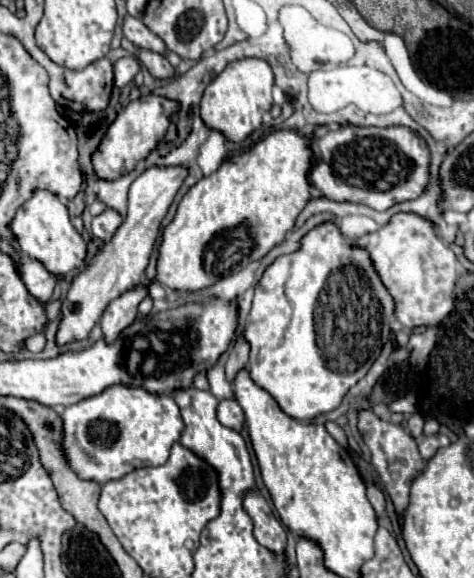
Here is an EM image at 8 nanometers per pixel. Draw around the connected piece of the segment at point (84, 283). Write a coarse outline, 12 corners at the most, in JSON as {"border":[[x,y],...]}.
{"border":[[150,167],[126,221],[62,303],[60,345],[86,339],[106,303],[140,283],[184,177]]}

